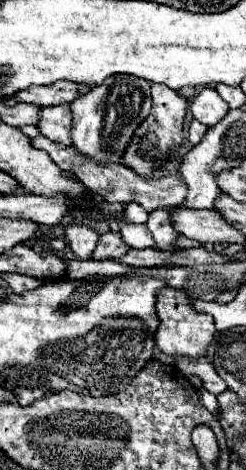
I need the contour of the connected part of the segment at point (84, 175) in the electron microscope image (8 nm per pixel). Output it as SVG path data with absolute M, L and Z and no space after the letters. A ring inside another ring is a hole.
M44 135L34 139L34 147L48 151L48 155L54 159L54 163L58 167L74 173L90 191L102 195L108 203L126 205L130 201L136 201L146 211L154 211L158 207L178 207L186 197L186 185L184 185L182 177L178 177L178 175L168 175L168 177L160 177L160 179L144 179L144 177L138 177L132 169L128 169L124 165L96 163L96 159L92 159L92 157L82 157L82 153L78 153L78 149L48 141L48 137L44 137Z

